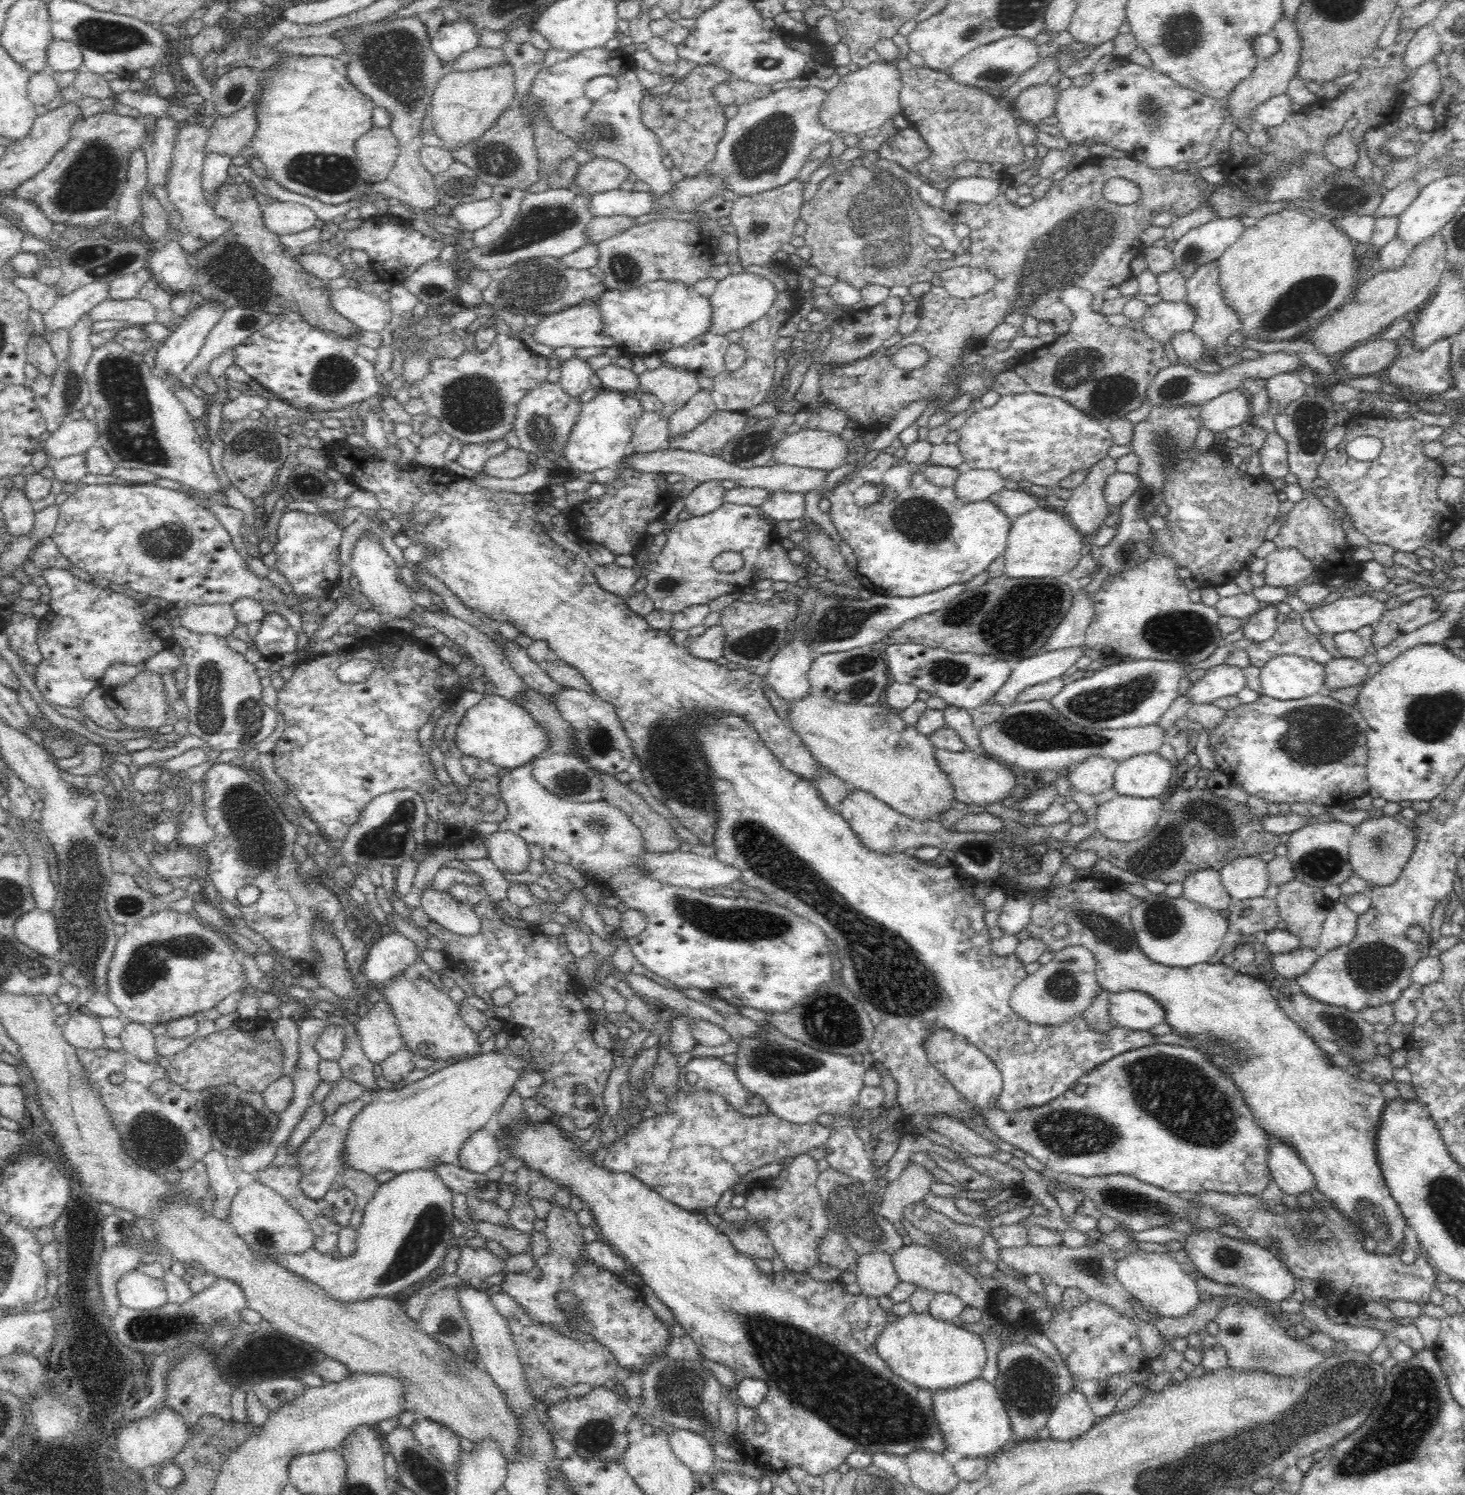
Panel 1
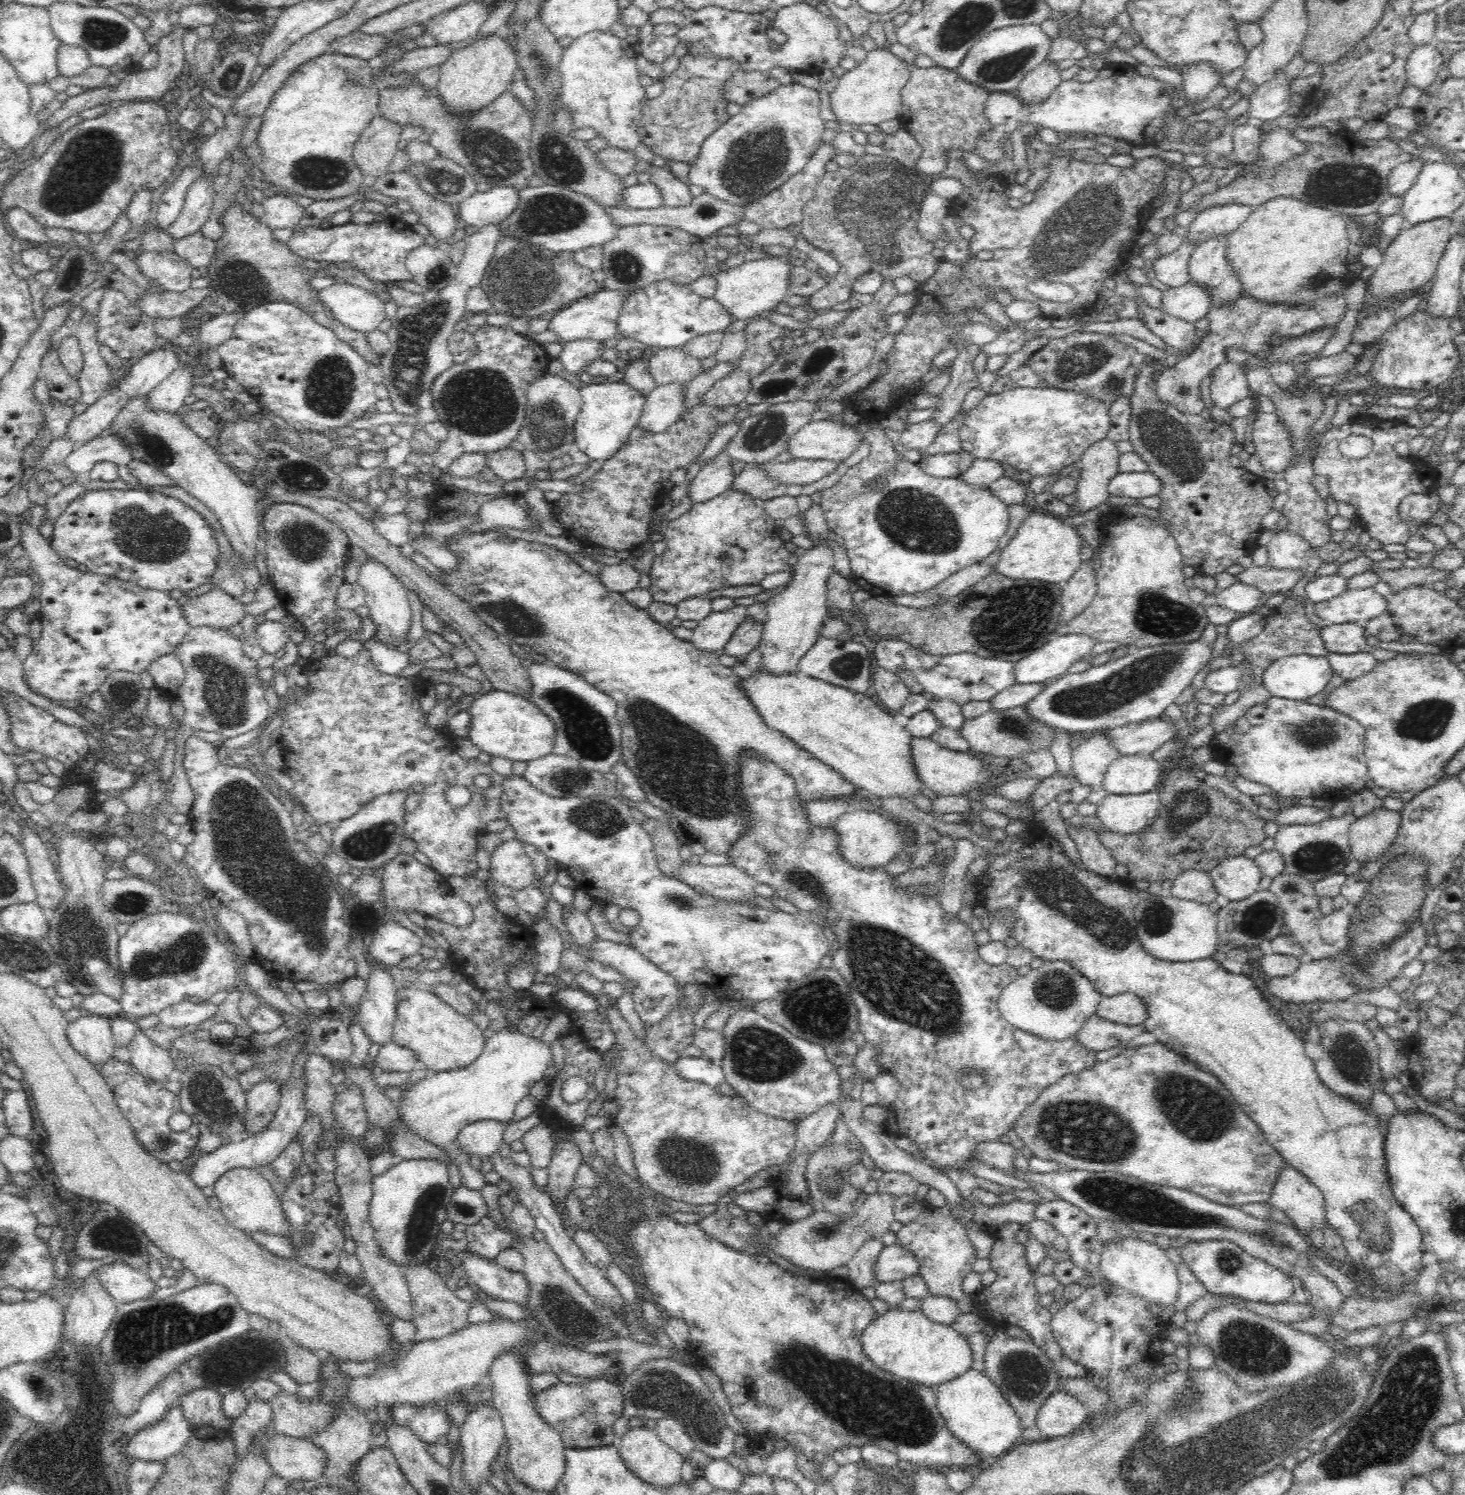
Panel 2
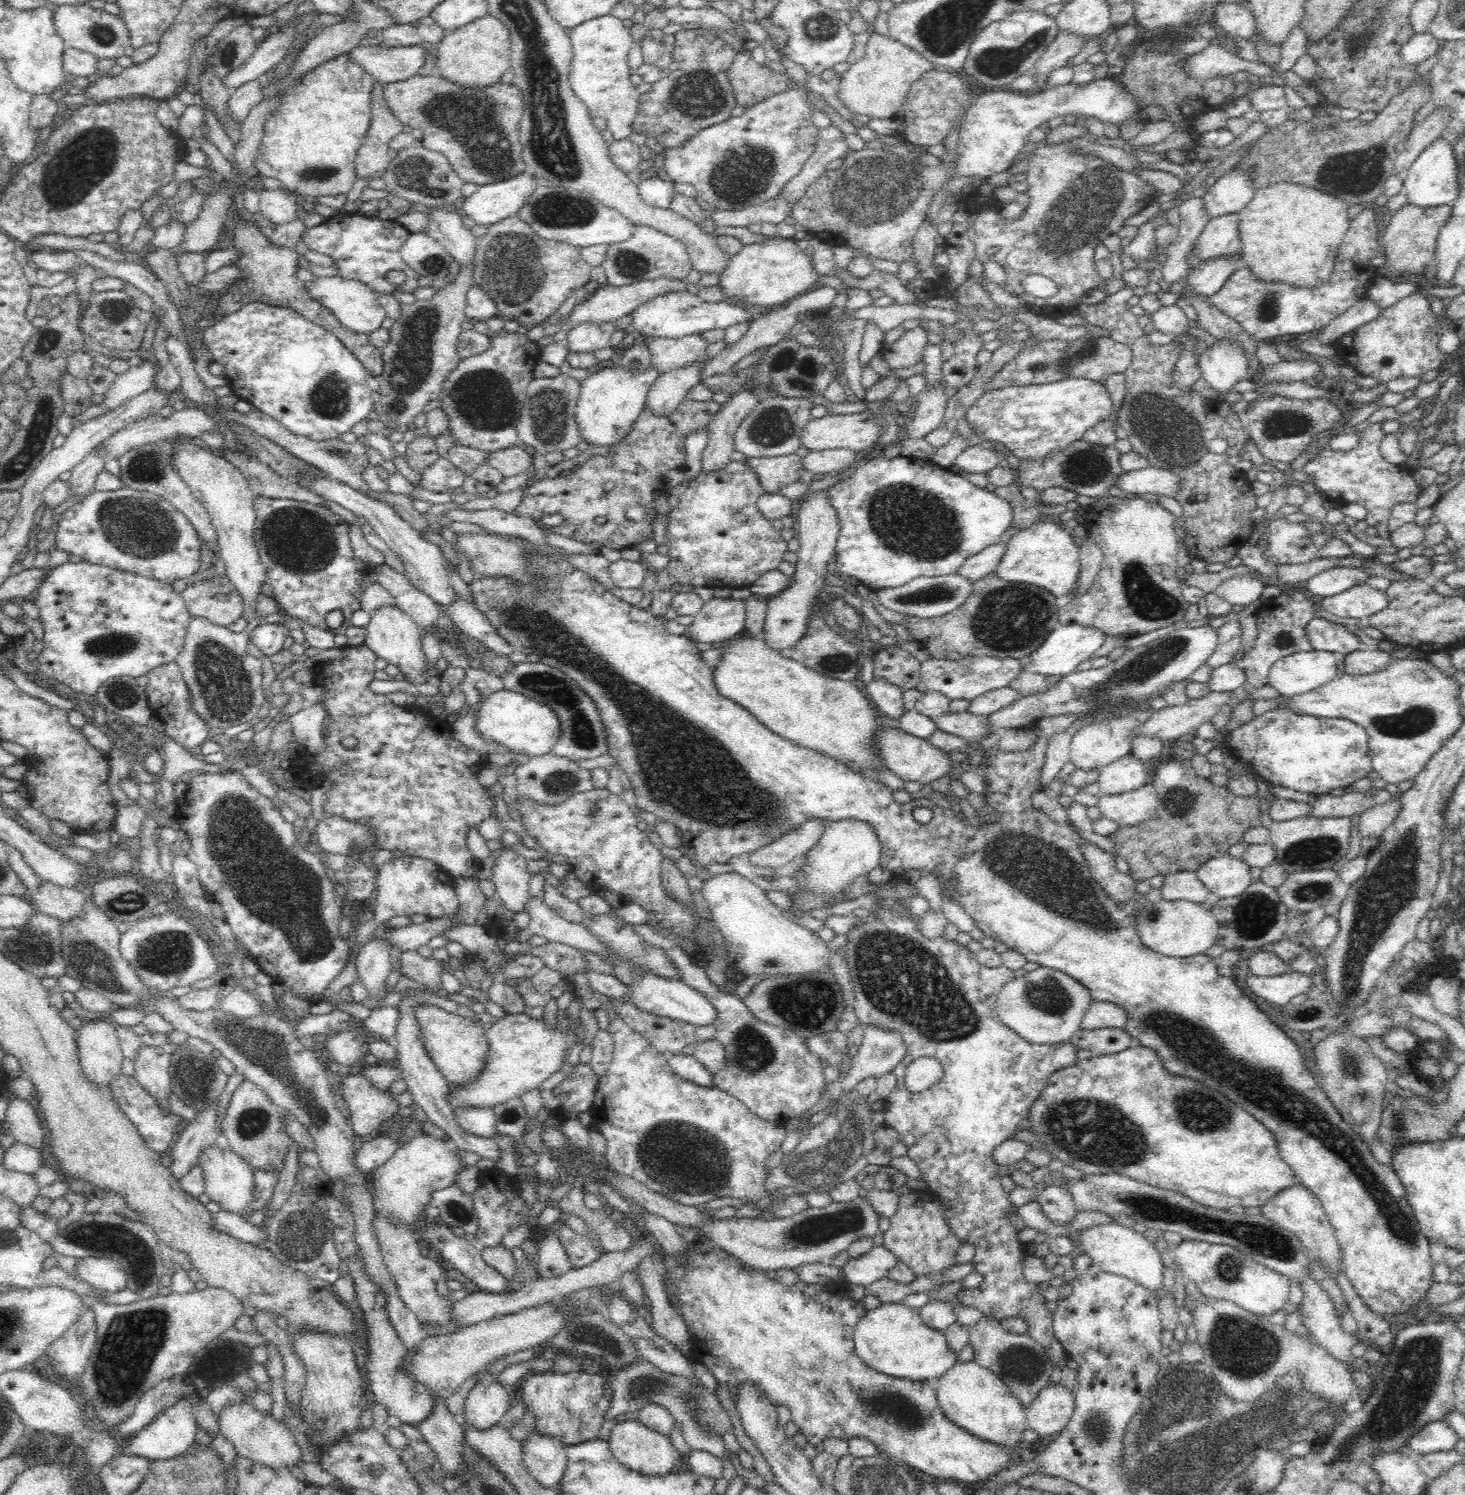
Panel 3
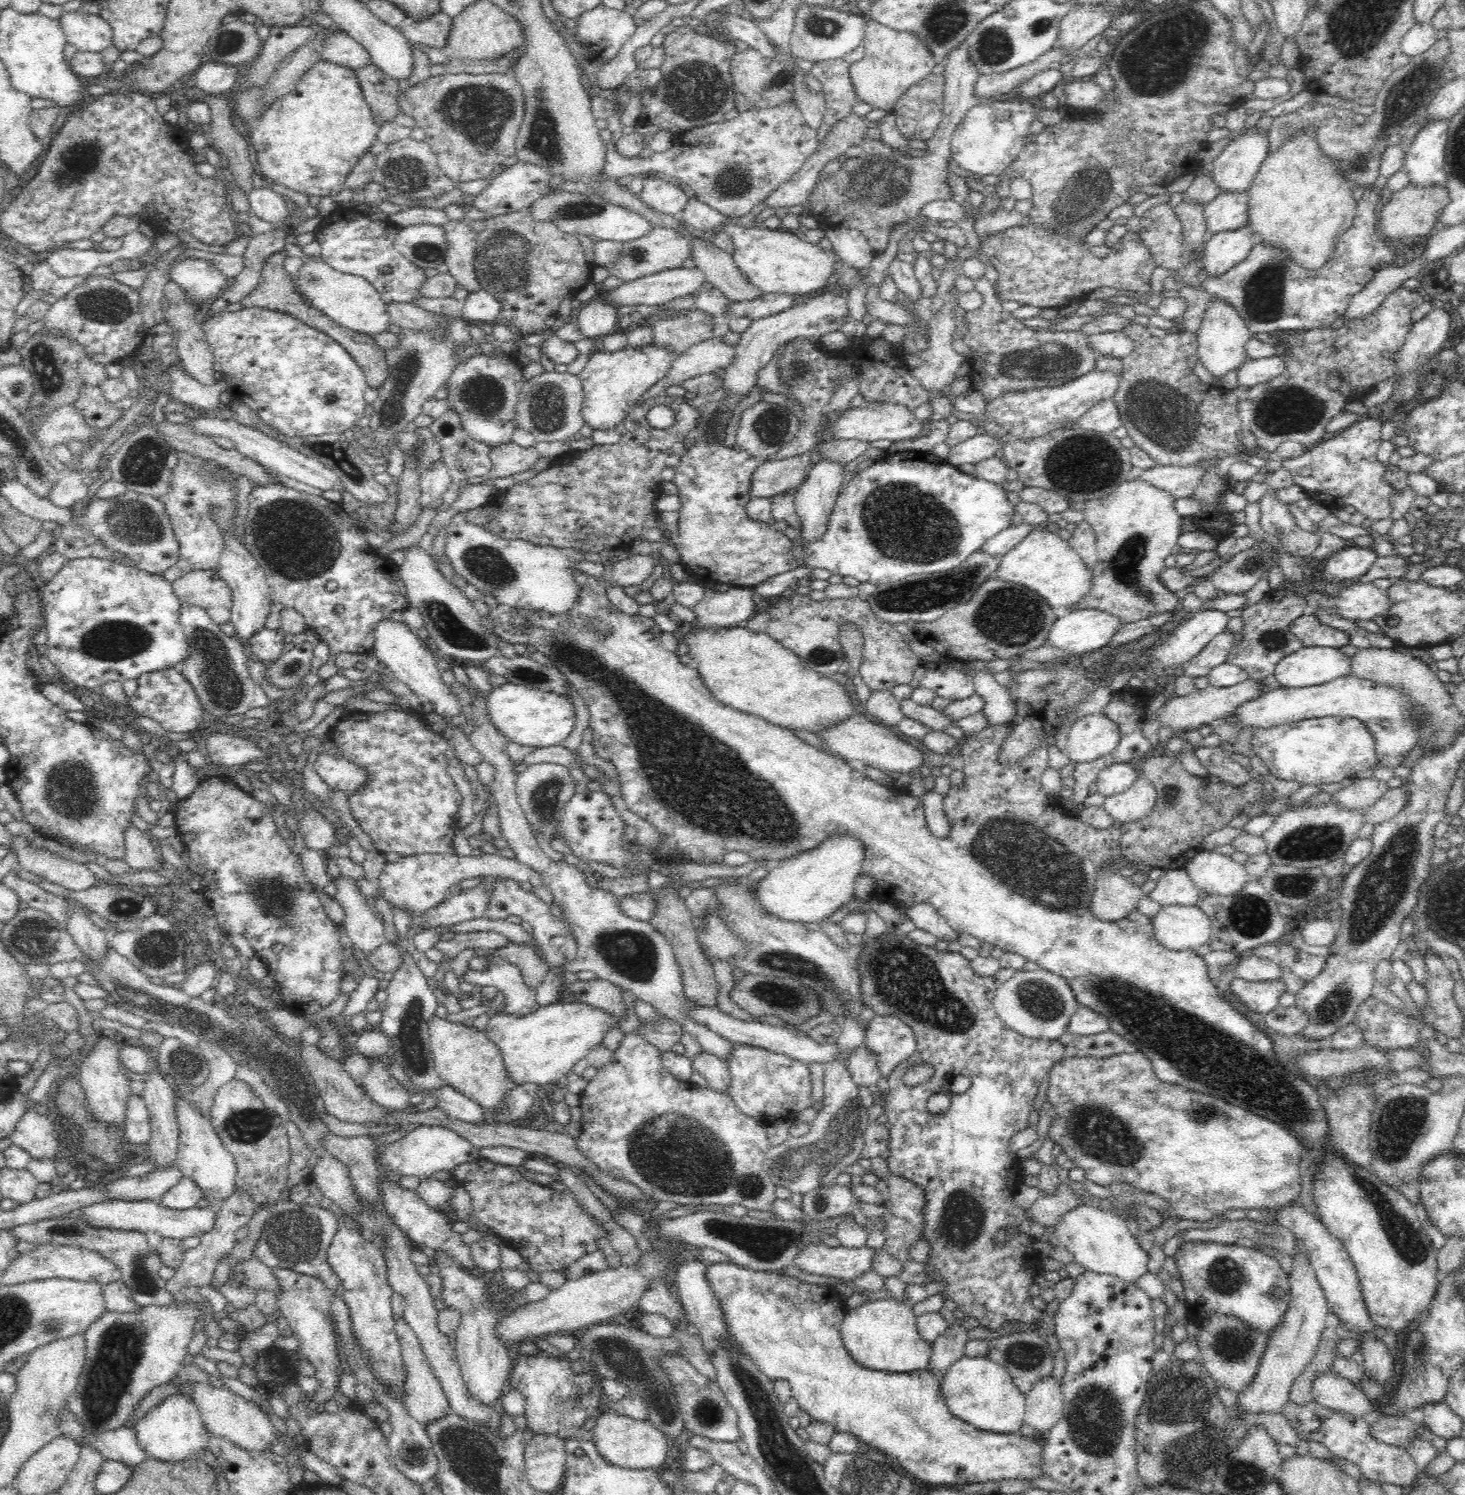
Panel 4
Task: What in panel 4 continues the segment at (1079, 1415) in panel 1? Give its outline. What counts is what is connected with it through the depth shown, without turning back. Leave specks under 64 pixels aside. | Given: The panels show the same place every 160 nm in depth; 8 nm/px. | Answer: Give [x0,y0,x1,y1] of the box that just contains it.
[1023,1377,1065,1435]

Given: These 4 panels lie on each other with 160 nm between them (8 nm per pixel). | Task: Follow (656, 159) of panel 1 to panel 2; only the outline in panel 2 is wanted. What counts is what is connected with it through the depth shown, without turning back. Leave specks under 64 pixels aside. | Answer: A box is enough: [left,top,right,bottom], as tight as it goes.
[556,32,693,208]

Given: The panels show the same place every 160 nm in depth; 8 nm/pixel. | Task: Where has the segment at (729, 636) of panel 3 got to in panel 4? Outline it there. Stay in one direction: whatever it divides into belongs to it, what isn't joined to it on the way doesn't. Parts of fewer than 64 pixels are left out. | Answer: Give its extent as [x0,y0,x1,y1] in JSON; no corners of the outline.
[693,586,756,628]

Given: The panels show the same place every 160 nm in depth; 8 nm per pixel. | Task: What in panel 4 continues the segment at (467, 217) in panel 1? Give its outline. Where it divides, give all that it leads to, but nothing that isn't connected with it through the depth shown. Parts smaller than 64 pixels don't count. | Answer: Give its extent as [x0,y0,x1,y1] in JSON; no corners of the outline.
[471,161,551,218]

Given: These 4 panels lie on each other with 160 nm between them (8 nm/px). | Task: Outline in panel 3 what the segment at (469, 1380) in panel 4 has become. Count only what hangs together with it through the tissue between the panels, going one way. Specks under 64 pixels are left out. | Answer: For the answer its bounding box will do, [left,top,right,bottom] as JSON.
[462,1375,512,1433]

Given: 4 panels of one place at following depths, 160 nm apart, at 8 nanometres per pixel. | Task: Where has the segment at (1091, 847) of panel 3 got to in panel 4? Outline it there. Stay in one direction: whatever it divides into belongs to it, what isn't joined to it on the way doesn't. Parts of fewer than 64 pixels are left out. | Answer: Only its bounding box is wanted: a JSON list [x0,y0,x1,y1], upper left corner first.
[1089,864,1142,920]

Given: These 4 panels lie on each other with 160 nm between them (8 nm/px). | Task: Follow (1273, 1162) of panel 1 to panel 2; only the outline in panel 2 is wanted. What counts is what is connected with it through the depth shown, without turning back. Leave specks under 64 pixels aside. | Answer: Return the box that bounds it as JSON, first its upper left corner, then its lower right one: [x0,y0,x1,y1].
[1269,1164,1325,1234]

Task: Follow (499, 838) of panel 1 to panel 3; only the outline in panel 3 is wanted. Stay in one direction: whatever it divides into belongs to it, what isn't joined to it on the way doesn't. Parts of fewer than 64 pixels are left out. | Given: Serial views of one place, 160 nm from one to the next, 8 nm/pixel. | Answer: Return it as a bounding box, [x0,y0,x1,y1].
[491,847,532,912]

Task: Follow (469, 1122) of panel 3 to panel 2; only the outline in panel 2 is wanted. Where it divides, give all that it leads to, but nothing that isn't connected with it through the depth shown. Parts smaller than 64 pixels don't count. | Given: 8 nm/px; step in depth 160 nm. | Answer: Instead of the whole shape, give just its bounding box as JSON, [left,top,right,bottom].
[457,1120,509,1160]

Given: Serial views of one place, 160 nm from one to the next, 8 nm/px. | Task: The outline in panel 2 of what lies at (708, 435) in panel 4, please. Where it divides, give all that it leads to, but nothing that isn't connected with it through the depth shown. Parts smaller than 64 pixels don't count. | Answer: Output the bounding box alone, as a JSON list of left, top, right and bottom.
[689,452,736,505]

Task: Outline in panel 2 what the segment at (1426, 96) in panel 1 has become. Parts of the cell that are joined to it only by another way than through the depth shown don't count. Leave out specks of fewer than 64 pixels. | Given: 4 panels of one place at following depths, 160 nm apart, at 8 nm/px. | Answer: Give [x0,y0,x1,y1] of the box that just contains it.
[1406,45,1442,92]

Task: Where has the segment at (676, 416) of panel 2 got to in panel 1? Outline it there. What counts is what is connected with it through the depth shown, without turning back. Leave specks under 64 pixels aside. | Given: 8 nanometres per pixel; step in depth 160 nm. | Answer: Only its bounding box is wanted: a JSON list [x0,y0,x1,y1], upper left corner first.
[630,411,668,454]

